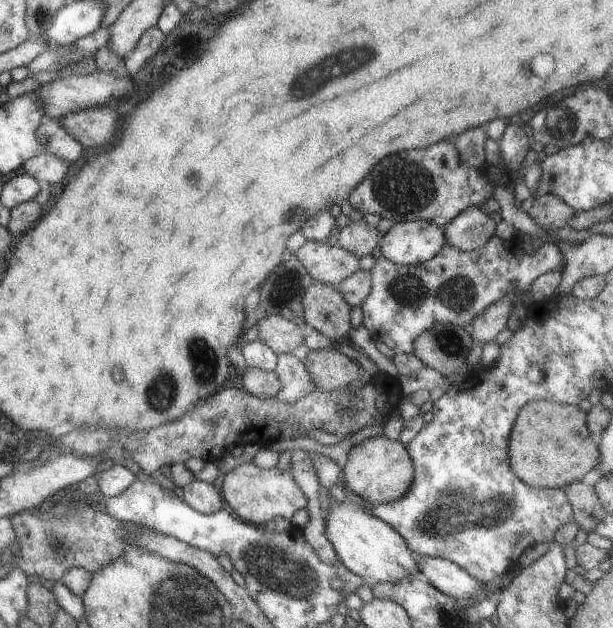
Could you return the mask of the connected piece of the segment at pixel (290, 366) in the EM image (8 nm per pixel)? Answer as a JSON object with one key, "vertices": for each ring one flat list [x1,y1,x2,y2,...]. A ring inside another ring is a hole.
{"vertices":[[292,353,277,354,277,364,273,372,281,383,278,393,275,395,280,403,292,405,316,389,305,363]]}

